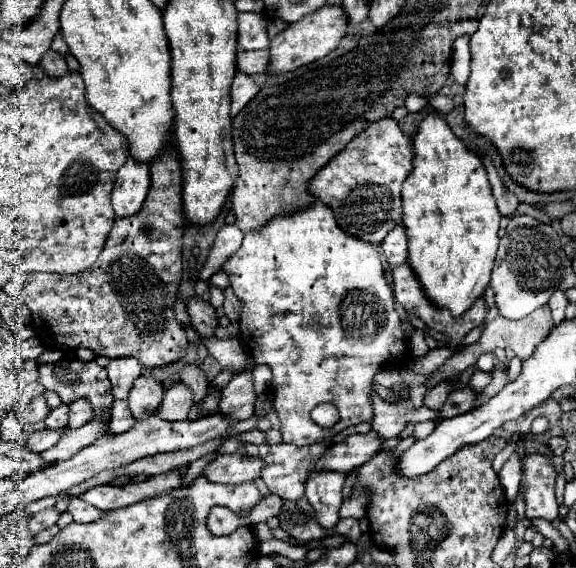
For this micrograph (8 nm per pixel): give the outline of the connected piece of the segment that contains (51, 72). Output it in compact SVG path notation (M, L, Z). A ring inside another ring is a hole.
M47 51L47 55L39 61L39 65L45 69L45 73L55 79L55 77L61 77L67 73L67 63L63 59L63 55L55 53L55 51Z

